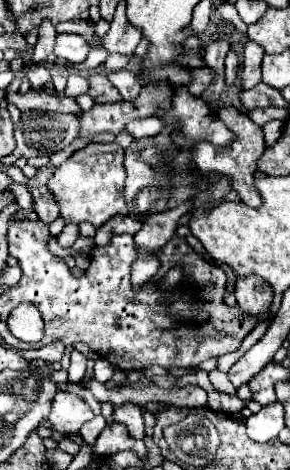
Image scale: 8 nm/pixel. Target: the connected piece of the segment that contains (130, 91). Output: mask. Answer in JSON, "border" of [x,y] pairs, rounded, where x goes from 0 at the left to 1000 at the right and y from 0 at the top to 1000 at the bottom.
{"border":[[[403,149],[403,153],[376,153],[369,157],[369,166],[397,179],[397,187],[417,196],[417,204],[424,204],[424,213],[459,213],[459,209],[472,209],[472,200],[486,196],[486,174],[472,170],[472,162],[459,157],[459,153],[445,153],[445,149]]]}

